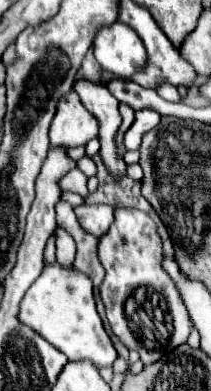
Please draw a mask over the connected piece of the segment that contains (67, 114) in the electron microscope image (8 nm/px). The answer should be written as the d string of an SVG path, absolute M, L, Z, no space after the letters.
M71 90L57 102L57 114L53 116L49 138L51 146L83 146L97 136L97 118L85 110L77 92Z

